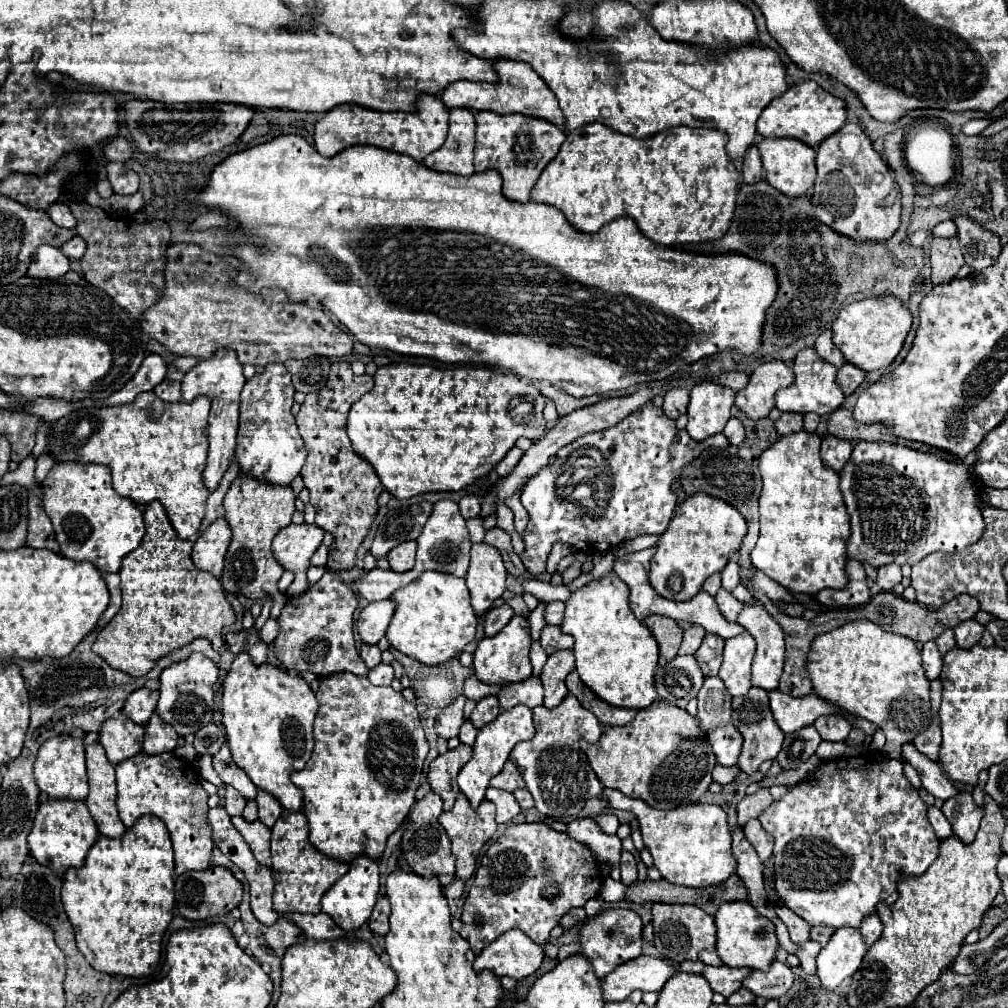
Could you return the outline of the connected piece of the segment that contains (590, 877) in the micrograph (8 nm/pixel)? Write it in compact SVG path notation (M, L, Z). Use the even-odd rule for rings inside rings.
M547 823L509 825L503 835L491 843L475 871L461 915L463 929L459 933L469 941L475 955L513 927L521 929L535 943L545 943L549 931L559 925L569 909L583 907L589 899L599 895L601 883L603 875L591 851L567 833L555 831ZM547 885L557 887L557 897L545 899L541 895Z

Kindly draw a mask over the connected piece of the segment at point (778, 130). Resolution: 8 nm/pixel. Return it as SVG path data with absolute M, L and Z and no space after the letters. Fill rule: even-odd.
M805 81L789 87L783 95L775 97L759 115L757 131L763 137L795 137L811 147L817 147L831 133L839 131L845 123L845 101L823 91L815 81Z

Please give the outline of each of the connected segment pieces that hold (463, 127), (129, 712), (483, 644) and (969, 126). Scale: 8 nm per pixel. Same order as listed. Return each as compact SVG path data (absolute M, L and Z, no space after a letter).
M449 109L449 133L445 143L427 155L423 163L433 171L447 171L455 175L473 173L473 145L475 119L469 109Z
M147 687L135 689L133 693L127 695L127 699L123 703L123 713L129 719L133 719L135 723L145 725L149 721L149 717L155 713L157 699L159 699L159 693L155 689L147 689Z
M515 615L509 625L505 625L497 635L485 637L479 641L473 657L473 669L475 675L485 681L485 683L515 683L523 681L531 675L531 659L529 659L529 649L531 649L531 627L527 617Z
M971 119L963 125L963 133L969 133L969 135L975 135L975 133L981 133L983 129L987 129L991 123L995 123L997 119Z

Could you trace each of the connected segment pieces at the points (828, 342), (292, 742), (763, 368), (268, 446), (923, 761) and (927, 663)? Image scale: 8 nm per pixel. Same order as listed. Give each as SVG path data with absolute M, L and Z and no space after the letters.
M827 329L827 331L823 331L819 337L817 337L817 341L815 341L815 351L817 351L817 355L821 357L821 359L825 359L827 363L831 363L831 365L835 365L835 367L841 367L843 363L845 363L845 357L843 357L843 353L839 351L839 347L833 343L833 333Z
M239 653L223 679L221 713L235 763L259 789L271 791L285 809L299 811L301 791L291 783L289 773L303 769L313 749L317 699L307 681L271 663L257 667L247 653Z
M775 359L761 363L751 373L751 379L745 389L737 393L735 405L753 421L763 419L775 407L775 393L781 387L791 387L795 381L793 369L789 363Z
M267 365L261 373L249 379L241 391L241 415L237 431L237 461L241 471L255 475L273 485L289 485L301 471L307 449L297 433L295 417L291 415L295 387L285 365Z
M905 743L905 745L903 745L903 757L905 757L905 761L907 761L913 769L917 769L923 787L925 787L933 797L949 799L949 797L953 797L953 795L957 793L957 789L953 787L953 783L941 773L939 765L937 765L935 761L927 759L923 753L919 753L913 743Z
M927 641L921 649L923 667L927 671L927 679L937 679L941 675L941 655L935 641Z

